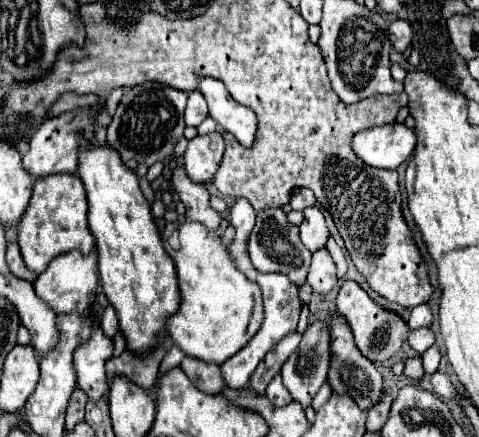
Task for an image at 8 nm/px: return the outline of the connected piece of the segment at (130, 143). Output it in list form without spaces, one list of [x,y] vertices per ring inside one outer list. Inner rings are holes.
[[[141,83],[127,87],[117,105],[113,121],[107,127],[107,143],[121,155],[123,161],[135,159],[147,165],[163,161],[173,153],[177,139],[183,137],[185,101],[185,91],[173,89],[165,83]]]

